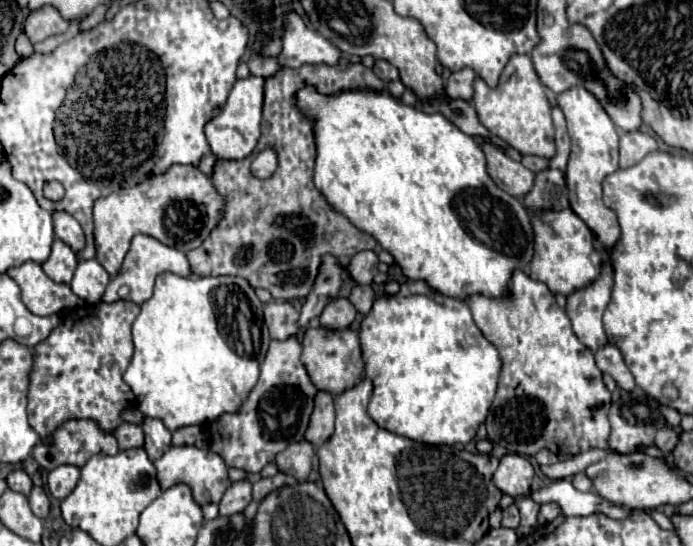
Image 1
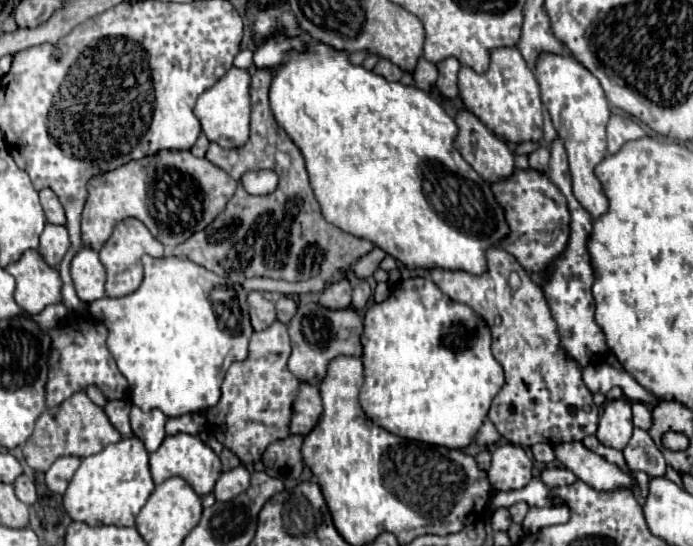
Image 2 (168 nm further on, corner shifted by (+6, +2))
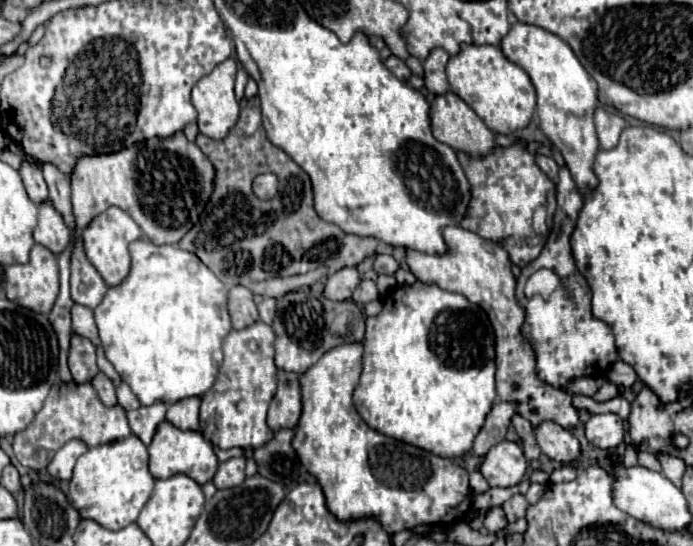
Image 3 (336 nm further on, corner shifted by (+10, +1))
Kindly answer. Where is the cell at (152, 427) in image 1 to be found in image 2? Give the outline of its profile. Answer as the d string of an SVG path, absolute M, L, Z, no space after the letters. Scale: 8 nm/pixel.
M132 407L130 423L132 423L134 435L146 445L148 453L154 453L166 439L166 433L164 433L166 415L158 409L144 413L140 407Z

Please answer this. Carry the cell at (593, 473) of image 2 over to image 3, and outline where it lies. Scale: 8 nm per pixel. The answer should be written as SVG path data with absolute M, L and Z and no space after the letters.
M546 420L538 424L538 428L534 428L534 436L540 450L560 464L568 464L580 456L580 444L572 432L554 422Z

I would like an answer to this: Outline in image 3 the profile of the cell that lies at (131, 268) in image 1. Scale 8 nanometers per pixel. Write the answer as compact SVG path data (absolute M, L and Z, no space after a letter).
M110 206L106 212L98 214L84 230L82 230L82 246L86 252L86 258L94 264L94 268L100 272L104 282L108 286L120 284L130 270L130 254L128 254L128 244L132 240L138 240L142 236L142 230L138 224L118 206Z

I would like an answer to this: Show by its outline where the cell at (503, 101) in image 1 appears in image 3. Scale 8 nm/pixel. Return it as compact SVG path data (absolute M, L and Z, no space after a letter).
M462 44L460 52L446 66L450 88L480 116L480 120L498 134L514 134L528 126L536 108L536 90L528 74L514 62L506 60L498 46Z

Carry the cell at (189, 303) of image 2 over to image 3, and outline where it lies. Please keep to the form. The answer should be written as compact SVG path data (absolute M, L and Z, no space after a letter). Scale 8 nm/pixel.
M140 238L130 242L130 256L132 264L128 276L118 286L108 288L100 306L94 308L94 320L106 358L144 406L154 402L172 404L182 398L202 396L216 380L222 364L222 340L232 330L230 312L226 308L226 286L198 256L174 244L156 246L148 238Z

